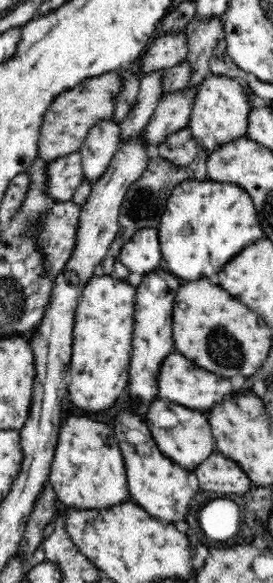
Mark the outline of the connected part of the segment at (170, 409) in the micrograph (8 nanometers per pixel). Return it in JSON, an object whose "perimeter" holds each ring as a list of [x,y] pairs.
{"perimeter":[[[156,399],[143,412],[146,416],[146,424],[158,445],[158,448],[170,460],[191,471],[202,461],[205,461],[212,453],[216,452],[214,435],[207,413],[192,410],[165,399]]]}

